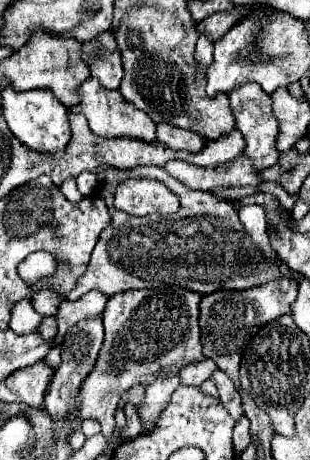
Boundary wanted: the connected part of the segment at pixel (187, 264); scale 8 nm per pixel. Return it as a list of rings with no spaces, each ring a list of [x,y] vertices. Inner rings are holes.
[[[105,166],[105,170],[97,172],[97,180],[99,186],[95,194],[105,198],[113,220],[101,232],[99,242],[91,254],[87,272],[79,278],[77,286],[69,294],[59,295],[49,288],[35,292],[32,305],[44,317],[55,316],[63,300],[79,300],[93,288],[101,290],[105,296],[113,296],[117,292],[135,288],[185,286],[187,290],[205,296],[223,288],[245,290],[285,276],[279,274],[279,270],[273,268],[269,262],[265,262],[263,254],[251,244],[251,238],[247,238],[239,218],[235,218],[237,216],[235,202],[223,200],[211,192],[191,190],[157,166],[139,166],[135,170],[113,170]],[[131,176],[149,176],[163,182],[169,190],[173,190],[179,196],[181,208],[169,216],[143,216],[143,218],[129,216],[121,210],[117,212],[117,208],[113,206],[113,192],[109,190],[109,182],[125,180]],[[193,238],[245,238],[245,240],[193,240]]]

